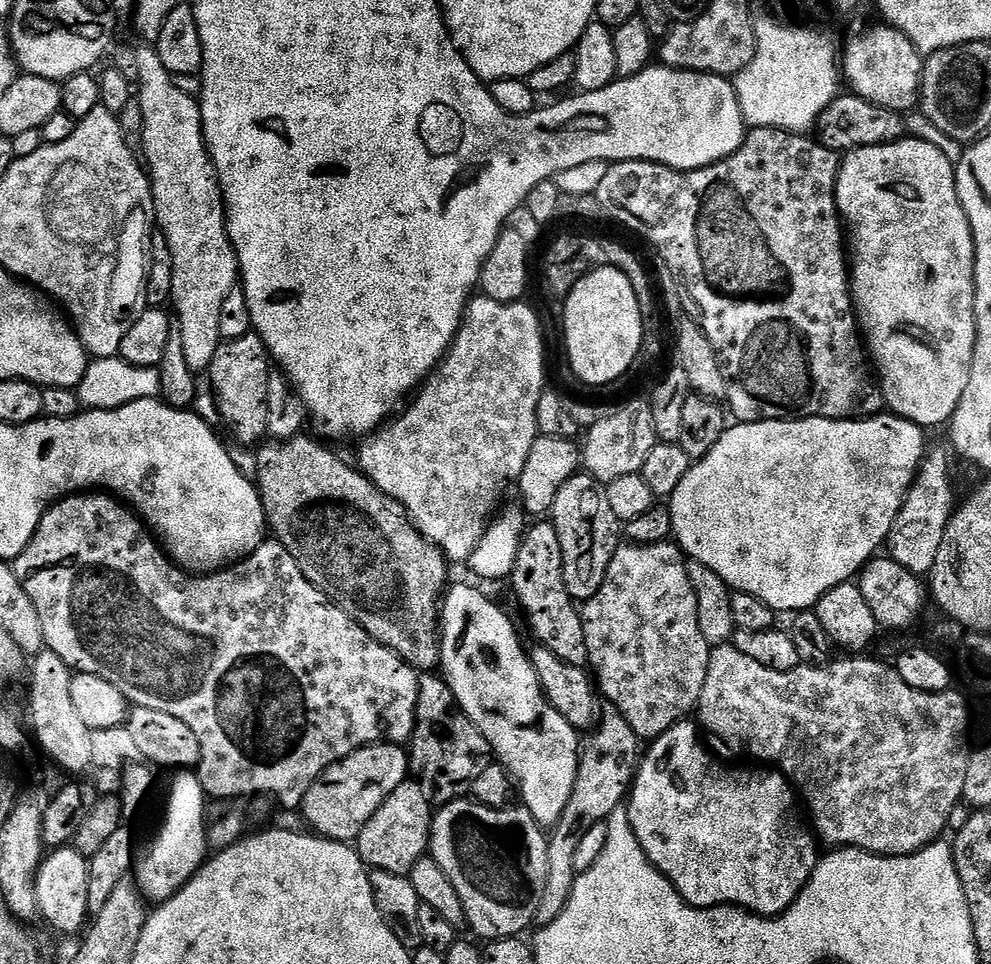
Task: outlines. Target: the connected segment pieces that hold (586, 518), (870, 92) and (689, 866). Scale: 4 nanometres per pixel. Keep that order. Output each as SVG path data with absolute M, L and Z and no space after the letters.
M587 474L571 476L554 498L550 523L556 529L558 542L562 542L566 590L577 602L590 599L602 586L606 570L622 543L622 521L610 506L607 487Z
M891 26L868 28L848 44L848 53L842 56L842 76L853 93L866 102L886 106L901 114L917 107L920 98L920 79L924 73L925 57L913 46L910 38Z
M685 718L670 730L655 737L649 743L652 745L649 748L647 745L646 751L643 753L640 767L636 770L636 778L632 782L630 795L626 800L626 815L632 824L636 840L648 856L648 861L674 885L677 894L683 898L684 902L692 905L693 908L735 906L743 908L745 912L754 912L758 916L769 918L780 916L796 901L798 894L806 886L808 879L812 877L812 871L816 869L818 863L818 855L816 856L817 837L810 831L807 823L804 825L796 821L798 793L792 781L784 775L783 771L751 772L748 768L727 768L726 765L719 764L712 757L711 750L704 745L704 740L700 737L701 729L695 723L692 725L690 721L691 719Z

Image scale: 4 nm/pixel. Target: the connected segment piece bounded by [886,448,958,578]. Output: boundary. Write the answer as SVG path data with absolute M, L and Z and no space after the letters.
M936 448L925 455L920 469L916 471L916 479L908 487L904 504L886 541L891 558L919 578L927 577L931 573L934 558L938 558L942 538L958 504L956 492L952 489L952 464L948 461L949 453L945 452Z

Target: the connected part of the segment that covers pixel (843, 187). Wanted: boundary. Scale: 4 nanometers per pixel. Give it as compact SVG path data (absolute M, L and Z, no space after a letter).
M901 138L895 140L893 144L879 144L878 146L866 146L865 148L856 148L854 151L847 153L840 161L840 173L836 179L836 209L840 211L840 218L843 227L846 229L847 239L850 241L850 283L852 286L852 303L856 310L856 319L859 327L862 329L863 339L866 341L867 351L874 361L875 371L878 373L878 383L880 391L884 393L884 403L895 415L902 416L906 420L913 420L915 424L929 426L928 424L947 425L952 419L956 404L962 398L964 381L966 379L966 344L964 348L964 316L971 318L974 314L974 242L972 241L972 231L970 222L966 218L966 210L962 210L958 190L956 189L956 169L954 167L953 157L948 157L942 149L936 144L931 144L928 140L908 140Z

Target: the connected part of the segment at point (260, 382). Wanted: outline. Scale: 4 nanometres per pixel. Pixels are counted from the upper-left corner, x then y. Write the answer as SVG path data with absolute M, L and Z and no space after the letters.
M255 331L247 332L242 338L223 341L220 349L214 354L214 362L207 370L207 379L212 379L210 392L215 397L220 419L224 424L228 423L237 445L259 445L268 436L266 390L269 371L268 350Z

